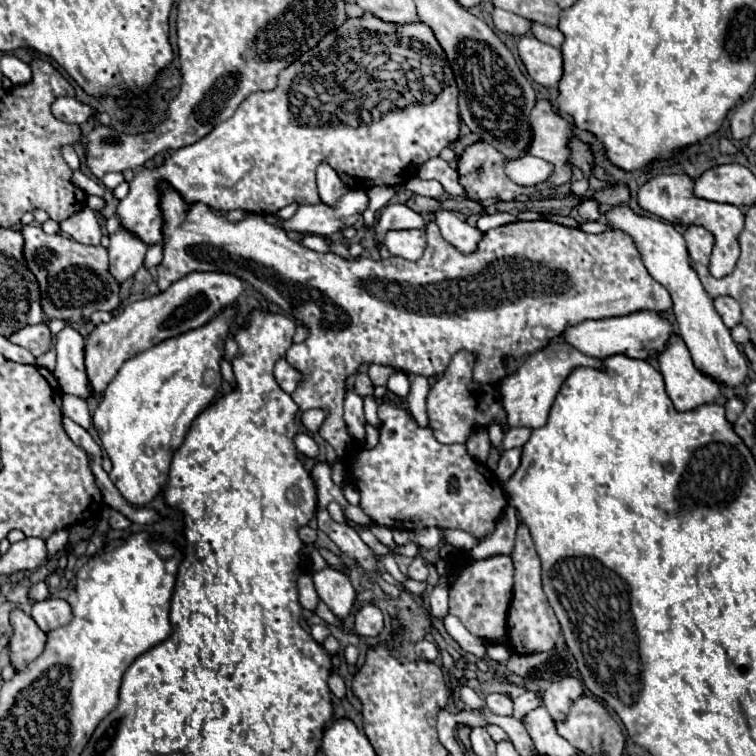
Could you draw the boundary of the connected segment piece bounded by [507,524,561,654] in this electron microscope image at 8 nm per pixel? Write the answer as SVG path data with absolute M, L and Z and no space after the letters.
M525 524L517 526L515 546L511 552L513 564L515 564L515 586L513 586L513 600L509 608L509 620L507 620L507 634L519 634L515 636L511 648L519 654L537 654L537 652L549 652L557 638L561 636L561 626L555 618L555 612L551 610L543 588L541 588L541 562L535 552L535 544L531 540L531 534Z

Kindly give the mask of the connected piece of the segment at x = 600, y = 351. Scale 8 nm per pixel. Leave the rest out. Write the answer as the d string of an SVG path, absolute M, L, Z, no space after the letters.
M633 312L629 316L619 318L605 318L605 320L585 320L581 324L569 326L561 338L577 348L579 352L591 356L591 358L607 358L613 354L627 354L629 358L641 358L641 360L655 360L659 356L659 350L667 344L667 338L673 332L673 324L669 324L665 318L661 318L657 312Z

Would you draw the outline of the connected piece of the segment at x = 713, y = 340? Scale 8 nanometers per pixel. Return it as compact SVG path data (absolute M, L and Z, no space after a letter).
M613 206L605 212L605 218L613 230L619 230L633 240L649 274L669 290L675 304L673 312L677 318L677 330L683 336L697 368L727 386L739 386L747 378L749 362L733 342L729 328L715 312L713 300L703 290L695 270L691 270L683 236L675 230L673 224L661 222L659 218L639 216L629 206Z

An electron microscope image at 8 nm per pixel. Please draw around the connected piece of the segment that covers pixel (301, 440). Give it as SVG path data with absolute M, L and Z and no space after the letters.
M299 432L299 434L295 434L295 446L297 446L297 450L299 452L303 452L303 454L307 454L309 458L315 458L317 456L317 452L319 452L319 448L317 448L317 444L315 444L315 440L311 438L311 436L307 436L307 434L303 434L303 432Z

